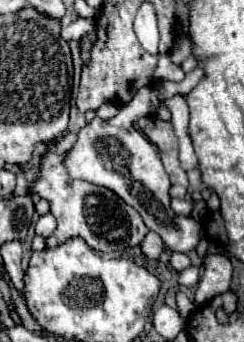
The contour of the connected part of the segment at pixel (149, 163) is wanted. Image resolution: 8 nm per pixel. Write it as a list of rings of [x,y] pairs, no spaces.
[[[145,87],[133,97],[129,105],[121,107],[113,119],[103,121],[95,117],[89,125],[85,125],[79,131],[79,139],[75,147],[69,151],[65,165],[71,177],[107,187],[115,191],[127,205],[135,207],[143,217],[145,225],[163,239],[165,247],[169,247],[171,251],[189,253],[191,249],[195,249],[195,245],[201,239],[201,223],[195,221],[193,217],[173,213],[171,197],[169,197],[171,183],[163,169],[157,147],[149,143],[147,137],[133,127],[135,119],[143,115],[155,115],[157,105],[159,99],[155,89]]]

